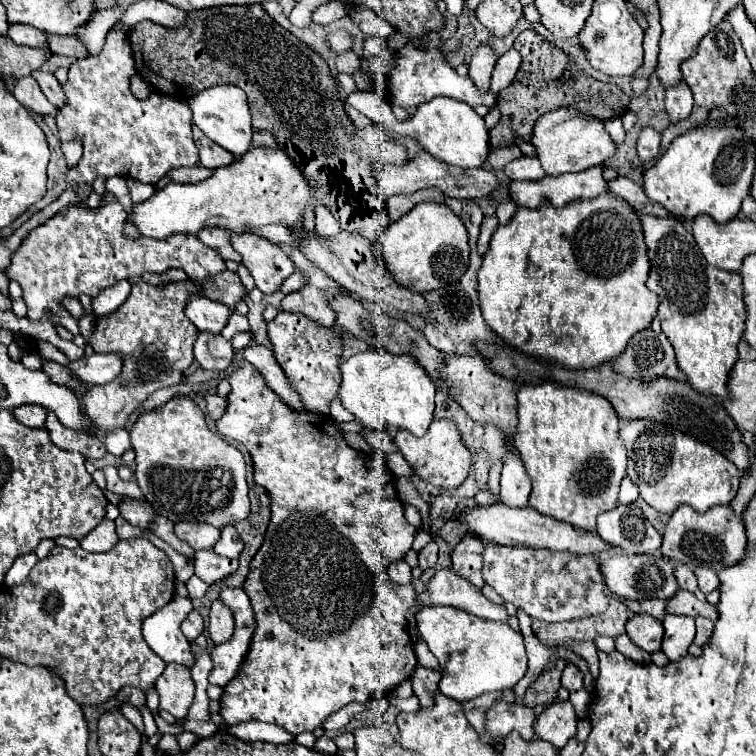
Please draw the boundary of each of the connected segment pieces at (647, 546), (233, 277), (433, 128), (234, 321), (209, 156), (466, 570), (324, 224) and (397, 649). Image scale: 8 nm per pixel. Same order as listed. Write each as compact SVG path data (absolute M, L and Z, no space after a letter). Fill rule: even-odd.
M618 506L614 512L604 512L602 516L598 516L598 534L604 542L622 550L624 554L650 554L656 552L662 544L662 536L644 518L640 508L634 506Z
M222 272L222 276L210 280L210 284L200 284L204 296L208 296L210 300L216 300L227 305L232 311L236 303L244 299L247 292L240 282L240 276L236 272Z
M434 98L430 102L420 104L412 118L398 122L394 126L394 132L400 136L414 138L434 158L464 170L480 168L490 154L490 144L488 144L490 136L488 136L488 128L484 126L484 120L474 112L474 108L452 98Z
M232 312L232 314L230 314L230 320L228 320L228 324L226 324L226 328L222 330L222 334L224 334L228 340L232 340L236 334L242 334L242 332L246 332L248 328L250 328L250 324L248 324L248 318L246 318L244 314Z
M192 124L192 132L194 132L194 142L198 146L200 152L200 164L206 168L220 168L226 166L234 160L234 156L230 156L230 152L226 152L224 148L218 148L218 144L214 144L212 140L206 140L206 134L200 132L200 128L196 124Z
M464 534L462 542L452 550L452 570L472 584L484 584L480 574L482 550L482 540L474 540L474 536Z
M318 208L316 212L316 232L320 238L330 240L340 231L340 225L326 208Z
M246 360L242 362L240 370L228 378L228 382L232 386L232 390L226 398L228 408L226 408L226 414L220 420L216 420L216 428L222 436L238 440L250 452L252 462L254 462L254 482L264 486L270 494L272 518L270 518L270 526L264 536L264 544L252 558L248 578L242 586L254 608L256 630L252 636L250 652L248 652L246 660L242 662L242 670L238 672L238 676L234 680L230 680L226 684L224 694L220 698L220 716L224 722L218 726L218 732L228 732L232 726L248 722L248 720L260 720L260 722L278 724L284 730L288 730L292 736L298 736L302 732L314 732L316 728L322 728L326 718L330 714L338 712L342 706L346 706L350 702L368 702L374 696L386 696L400 682L404 682L406 678L412 676L418 660L416 660L414 644L412 644L412 638L408 632L406 612L416 602L418 594L412 584L400 586L400 584L394 584L390 578L386 580L386 570L388 570L390 562L404 558L404 554L412 548L416 528L412 524L408 524L408 520L404 518L404 506L398 500L398 494L394 488L396 478L388 470L388 466L386 466L386 474L370 474L366 456L352 450L346 444L346 440L342 438L342 432L336 428L336 424L332 422L330 416L322 416L322 414L314 414L314 412L294 412L286 402L282 402L280 396L276 396L276 392L270 390L264 376Z

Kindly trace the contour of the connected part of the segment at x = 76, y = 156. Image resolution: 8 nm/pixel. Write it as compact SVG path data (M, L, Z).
M74 138L74 140L70 140L70 142L64 142L64 144L62 144L62 152L64 152L64 156L66 156L66 162L68 162L70 166L76 166L78 160L82 158L82 140L80 140L80 138Z

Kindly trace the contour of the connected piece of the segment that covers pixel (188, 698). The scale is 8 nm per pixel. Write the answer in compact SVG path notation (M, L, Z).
M166 664L164 672L156 680L160 694L160 708L170 712L174 718L184 718L194 700L194 682L190 670L182 664Z

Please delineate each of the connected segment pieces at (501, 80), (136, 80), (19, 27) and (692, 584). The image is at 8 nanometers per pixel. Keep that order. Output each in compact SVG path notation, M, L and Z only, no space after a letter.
M508 50L498 58L498 64L494 66L492 72L492 86L490 86L494 94L498 94L502 88L506 88L512 82L512 78L518 72L518 66L520 66L520 54L516 50Z
M138 74L130 78L130 90L134 92L134 96L138 96L140 100L146 100L150 96L150 86L148 82L144 82Z
M10 24L8 36L10 36L16 44L22 44L22 46L42 48L42 50L48 48L48 46L46 46L46 34L44 34L44 32L38 32L36 28L24 26L24 24Z
M676 566L676 580L682 590L696 590L696 576L688 566Z

